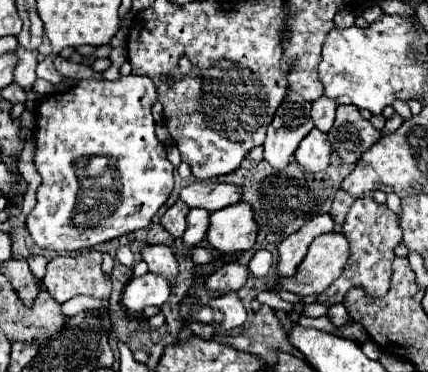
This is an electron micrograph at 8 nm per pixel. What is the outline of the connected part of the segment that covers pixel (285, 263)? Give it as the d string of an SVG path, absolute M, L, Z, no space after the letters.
M318 215L316 219L310 219L304 227L300 227L300 231L292 233L290 237L286 237L280 247L278 247L278 271L276 277L272 277L266 285L268 289L280 289L278 287L278 279L282 277L292 277L298 269L298 265L302 263L308 245L322 233L330 233L334 227L334 221L330 215Z

